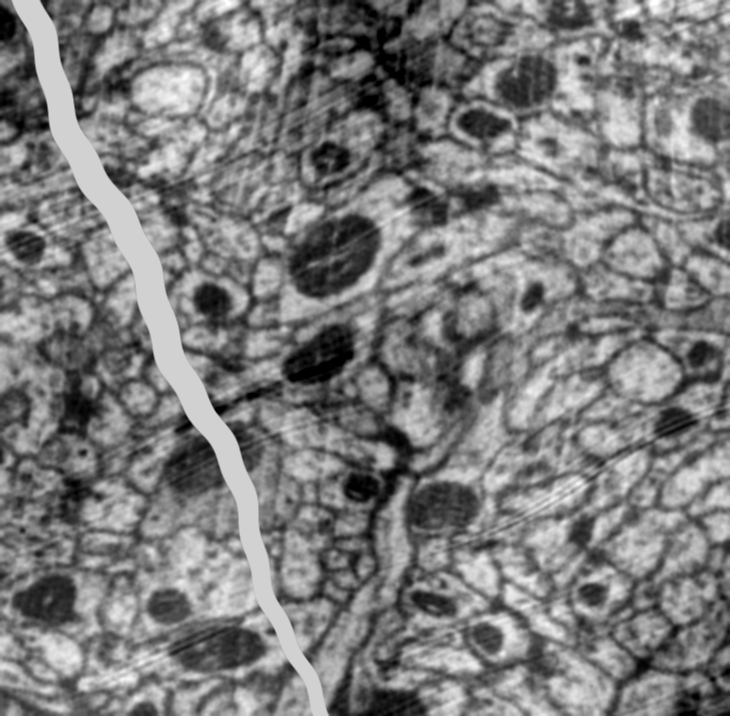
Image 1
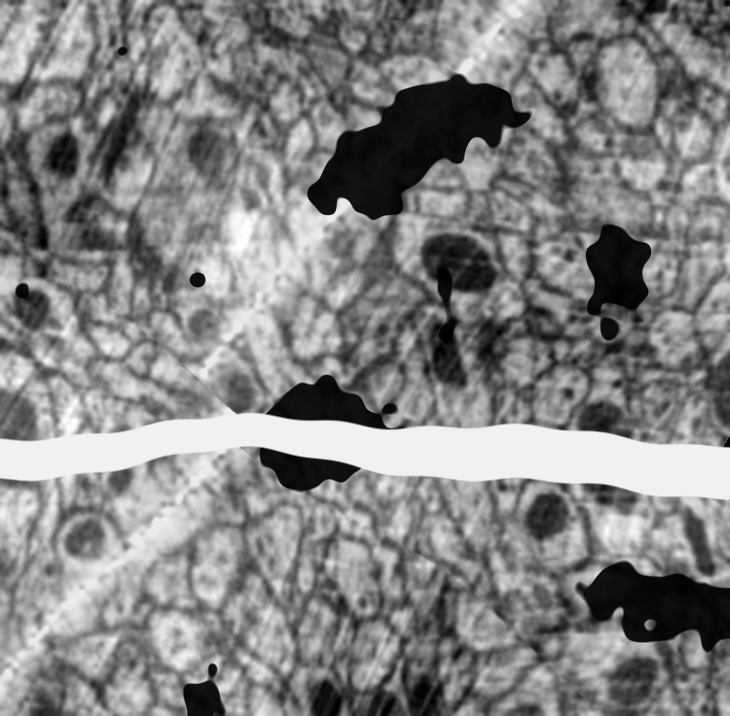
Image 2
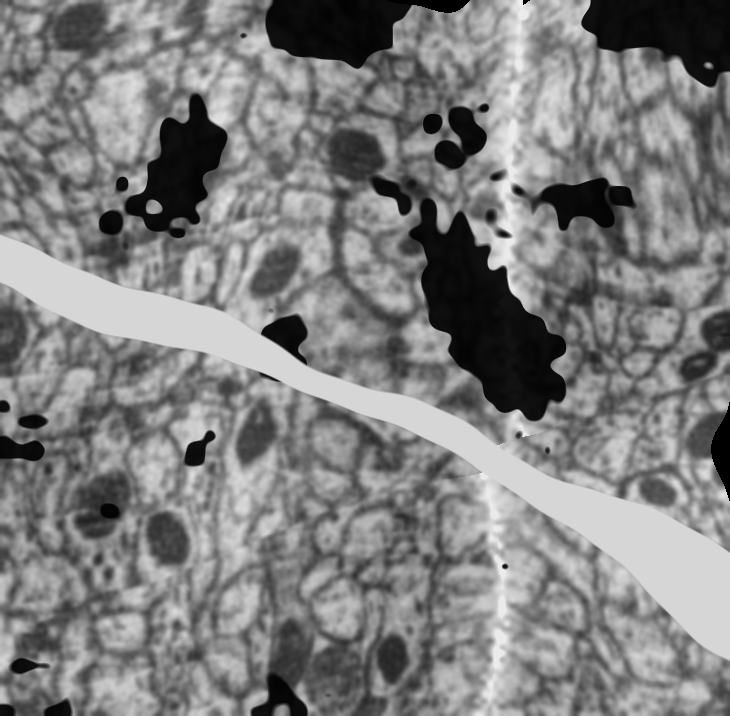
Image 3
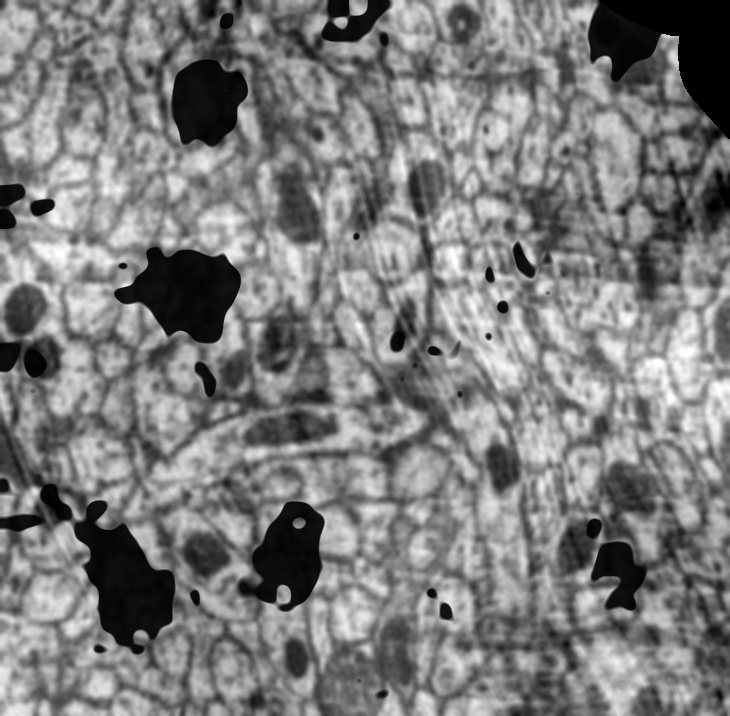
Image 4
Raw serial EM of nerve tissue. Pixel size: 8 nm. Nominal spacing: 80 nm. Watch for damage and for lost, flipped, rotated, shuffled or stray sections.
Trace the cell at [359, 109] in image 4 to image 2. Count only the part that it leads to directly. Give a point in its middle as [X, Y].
[331, 128]

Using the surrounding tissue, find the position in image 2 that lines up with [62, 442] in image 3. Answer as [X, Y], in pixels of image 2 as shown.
[658, 373]

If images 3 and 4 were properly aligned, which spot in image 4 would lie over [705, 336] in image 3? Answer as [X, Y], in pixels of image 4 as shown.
[40, 316]

